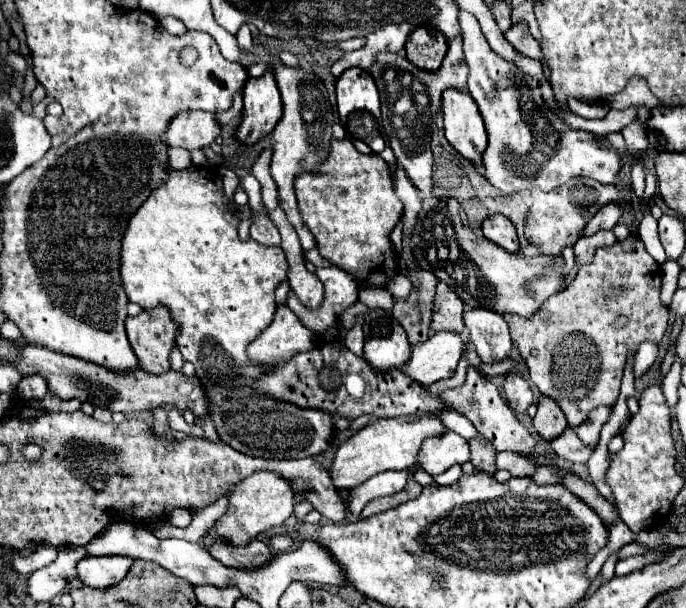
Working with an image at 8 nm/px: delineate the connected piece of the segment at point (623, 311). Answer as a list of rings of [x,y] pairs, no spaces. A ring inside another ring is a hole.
[[[630,234],[626,240],[612,244],[610,248],[598,248],[592,264],[578,270],[572,284],[550,296],[542,308],[530,318],[512,316],[510,336],[516,340],[520,356],[528,364],[530,380],[544,396],[550,396],[564,410],[570,426],[580,426],[588,420],[588,414],[598,406],[614,406],[624,362],[630,352],[636,352],[640,342],[660,342],[668,328],[668,310],[660,304],[660,282],[662,270],[656,260],[646,252],[644,242],[638,234]],[[538,350],[536,356],[530,352]]]

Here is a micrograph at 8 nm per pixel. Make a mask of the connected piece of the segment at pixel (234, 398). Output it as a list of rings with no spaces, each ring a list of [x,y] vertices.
[[[196,166],[170,170],[168,180],[156,188],[130,218],[128,230],[122,238],[122,282],[126,294],[130,302],[140,304],[144,310],[152,310],[156,306],[168,308],[170,318],[178,324],[176,346],[184,360],[192,362],[196,368],[196,378],[210,402],[208,418],[214,422],[222,442],[242,454],[258,458],[284,460],[316,456],[332,444],[334,416],[314,412],[314,408],[298,408],[296,404],[274,400],[274,396],[264,396],[264,392],[254,388],[254,380],[267,374],[268,369],[250,361],[246,348],[262,334],[264,328],[270,326],[274,318],[274,290],[286,278],[288,262],[280,246],[264,246],[256,240],[242,242],[238,238],[238,224],[240,218],[230,212],[224,188],[216,174],[214,180],[210,180],[206,172],[202,176]]]

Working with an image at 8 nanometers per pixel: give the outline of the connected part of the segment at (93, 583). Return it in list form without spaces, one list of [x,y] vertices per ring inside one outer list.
[[[86,556],[78,562],[78,578],[90,588],[110,588],[128,574],[132,564],[128,556]]]

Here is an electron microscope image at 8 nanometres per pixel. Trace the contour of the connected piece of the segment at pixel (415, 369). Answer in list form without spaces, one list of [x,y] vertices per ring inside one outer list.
[[[436,332],[428,340],[412,346],[412,358],[402,366],[402,372],[422,386],[446,380],[454,374],[462,358],[464,340],[454,332]]]

